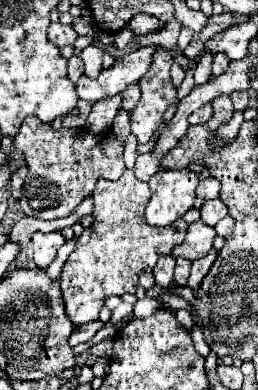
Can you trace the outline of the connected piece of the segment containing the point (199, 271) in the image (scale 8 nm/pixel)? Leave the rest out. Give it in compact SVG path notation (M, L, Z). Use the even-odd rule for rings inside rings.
M211 249L211 251L207 253L207 257L203 257L203 259L199 259L199 261L193 261L193 265L191 265L191 275L189 275L189 283L187 283L193 291L199 289L199 283L201 283L203 277L209 273L209 269L211 269L215 257L217 257L217 249Z

